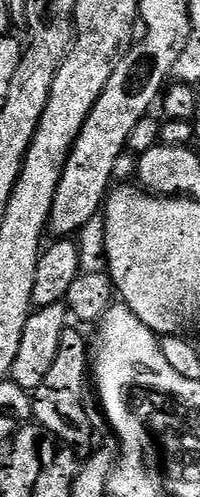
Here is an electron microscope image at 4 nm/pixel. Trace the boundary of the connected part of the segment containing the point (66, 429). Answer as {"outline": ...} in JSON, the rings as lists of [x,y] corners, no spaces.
{"outline":[[[67,327],[59,339],[59,355],[55,355],[55,364],[47,371],[47,379],[39,383],[32,394],[33,416],[36,424],[57,436],[58,442],[78,449],[81,455],[88,454],[94,448],[93,425],[89,422],[89,413],[85,410],[85,377],[91,373],[91,345],[79,330]]]}

